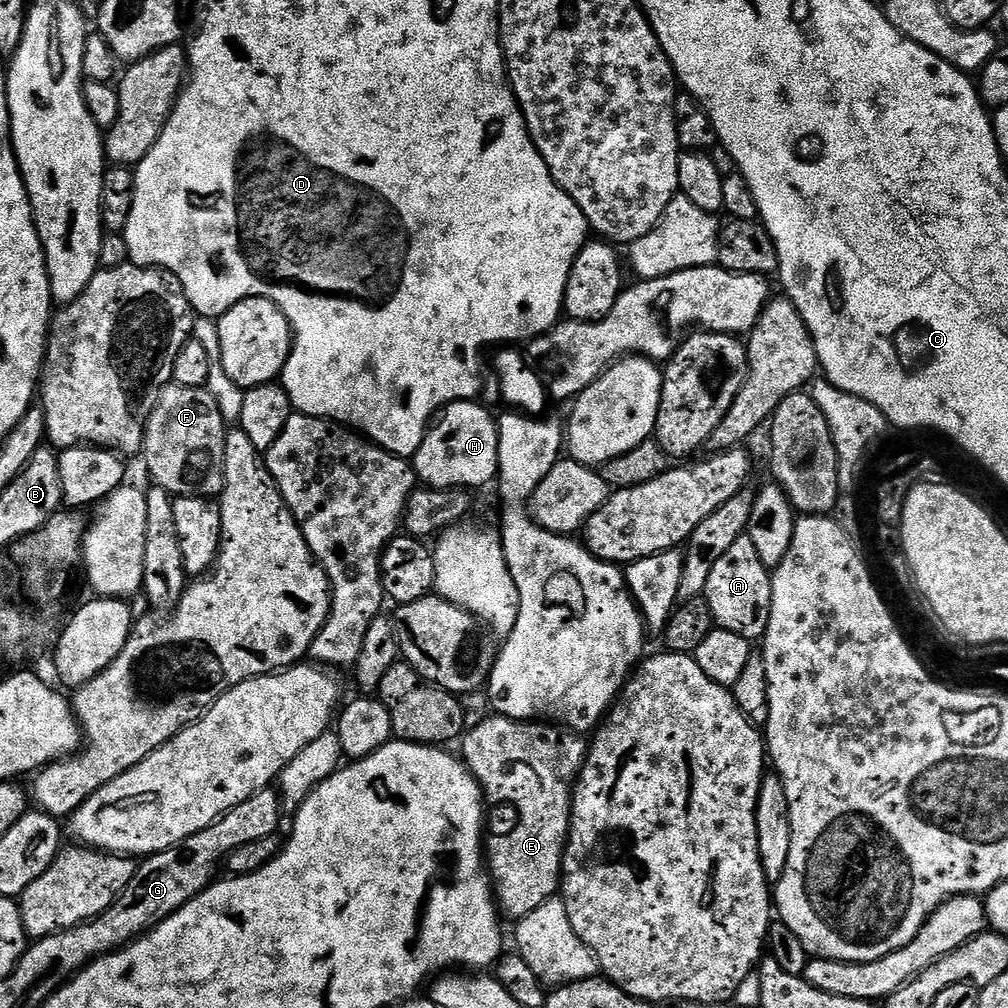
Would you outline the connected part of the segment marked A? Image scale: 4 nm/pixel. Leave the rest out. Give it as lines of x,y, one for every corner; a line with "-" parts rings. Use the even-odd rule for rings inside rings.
748,535
739,536
714,562
714,570
710,570
710,578
706,582
703,600
711,608
712,618
717,628
725,628
739,636
743,632
756,632
763,637
770,622
770,606
772,605
772,572
758,558
758,549
750,542

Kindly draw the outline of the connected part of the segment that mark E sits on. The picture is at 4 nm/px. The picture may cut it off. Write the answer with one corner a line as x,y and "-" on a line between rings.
488,714
485,720
480,720
476,725
469,727
463,733
462,745
464,753
462,759
468,765
468,771
475,776
483,791
484,798
489,809
504,808
504,820
508,823
505,832
496,832
486,840
486,863
494,885
494,895
498,901
498,907
505,917
519,918
530,914
542,902
553,899
562,888
562,869
564,866
564,846
568,843
568,828
572,825
572,794
574,785
584,768
584,759
588,757
589,741
583,735
577,734
563,726
557,726
552,722
537,722
535,720
511,720
505,716

